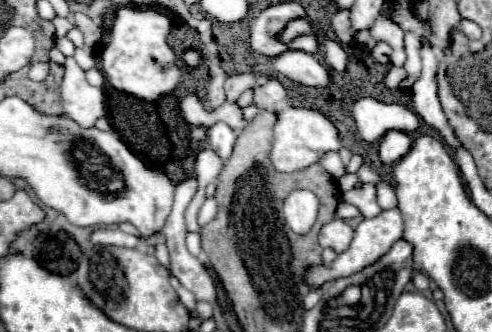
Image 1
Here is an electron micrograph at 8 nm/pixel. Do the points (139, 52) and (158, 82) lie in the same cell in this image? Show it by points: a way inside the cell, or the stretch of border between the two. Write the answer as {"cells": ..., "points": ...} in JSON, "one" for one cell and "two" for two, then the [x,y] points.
{"cells":"one","points":[[150,66]]}

